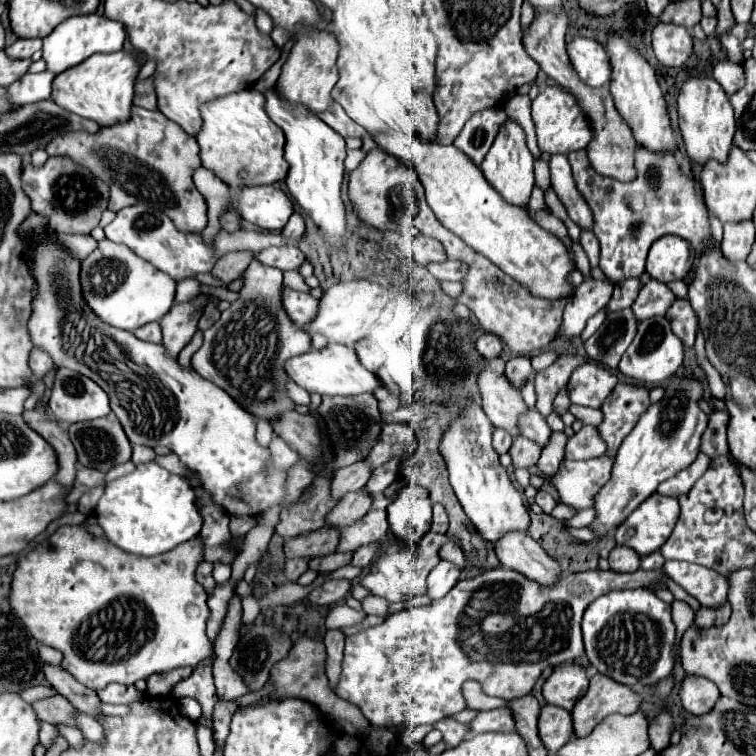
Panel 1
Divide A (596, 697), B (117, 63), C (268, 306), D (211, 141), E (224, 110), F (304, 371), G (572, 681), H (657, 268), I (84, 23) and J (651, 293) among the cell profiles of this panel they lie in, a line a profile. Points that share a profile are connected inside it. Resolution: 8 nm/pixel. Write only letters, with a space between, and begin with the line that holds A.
A
B
C
D E
F
G
H
I
J

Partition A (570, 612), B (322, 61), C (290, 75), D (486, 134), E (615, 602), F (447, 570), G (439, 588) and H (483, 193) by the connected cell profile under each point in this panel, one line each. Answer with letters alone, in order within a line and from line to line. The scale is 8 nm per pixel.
A
B C
D
E
F G
H

